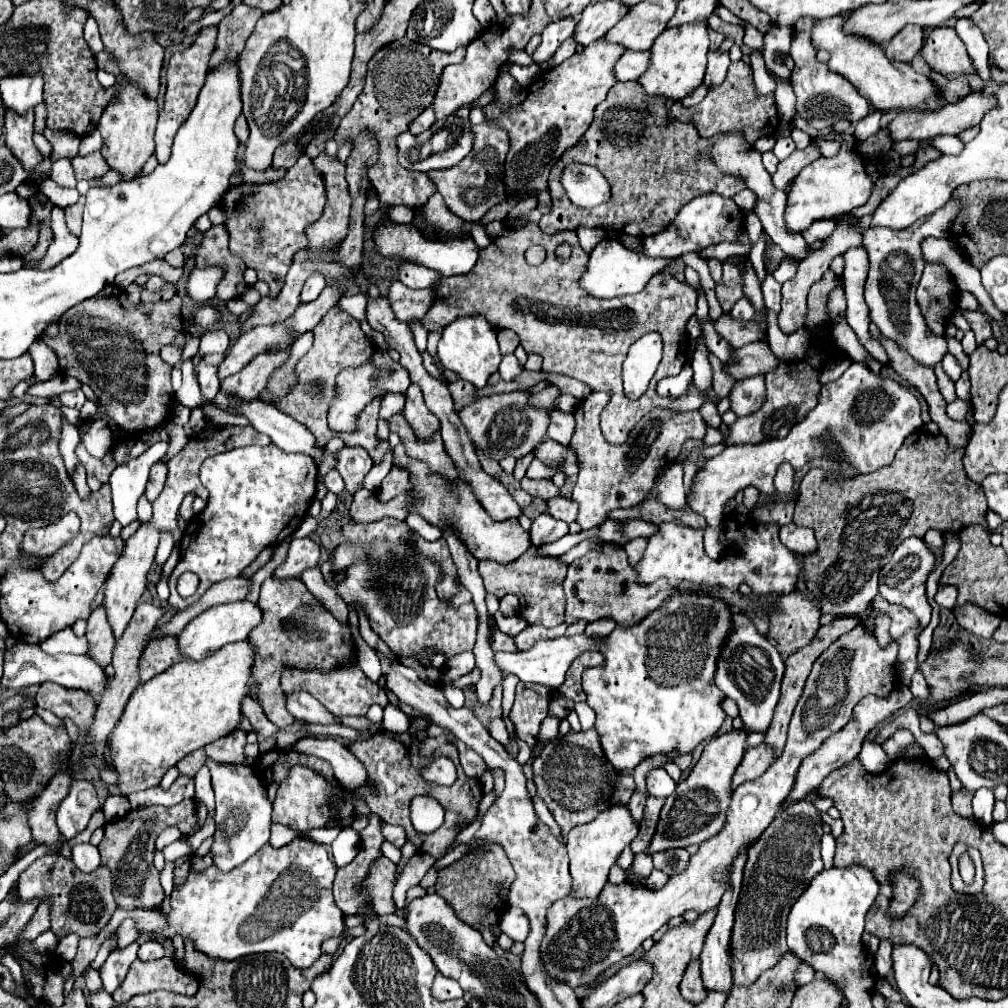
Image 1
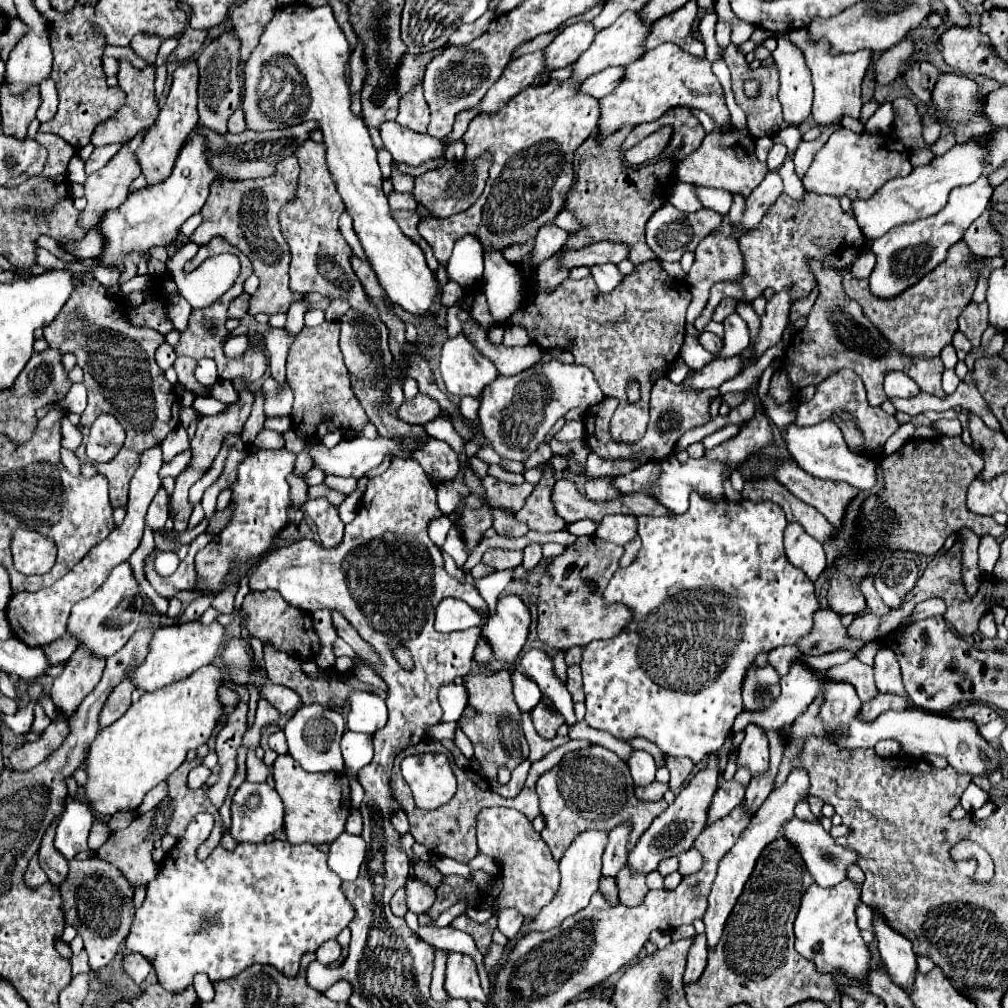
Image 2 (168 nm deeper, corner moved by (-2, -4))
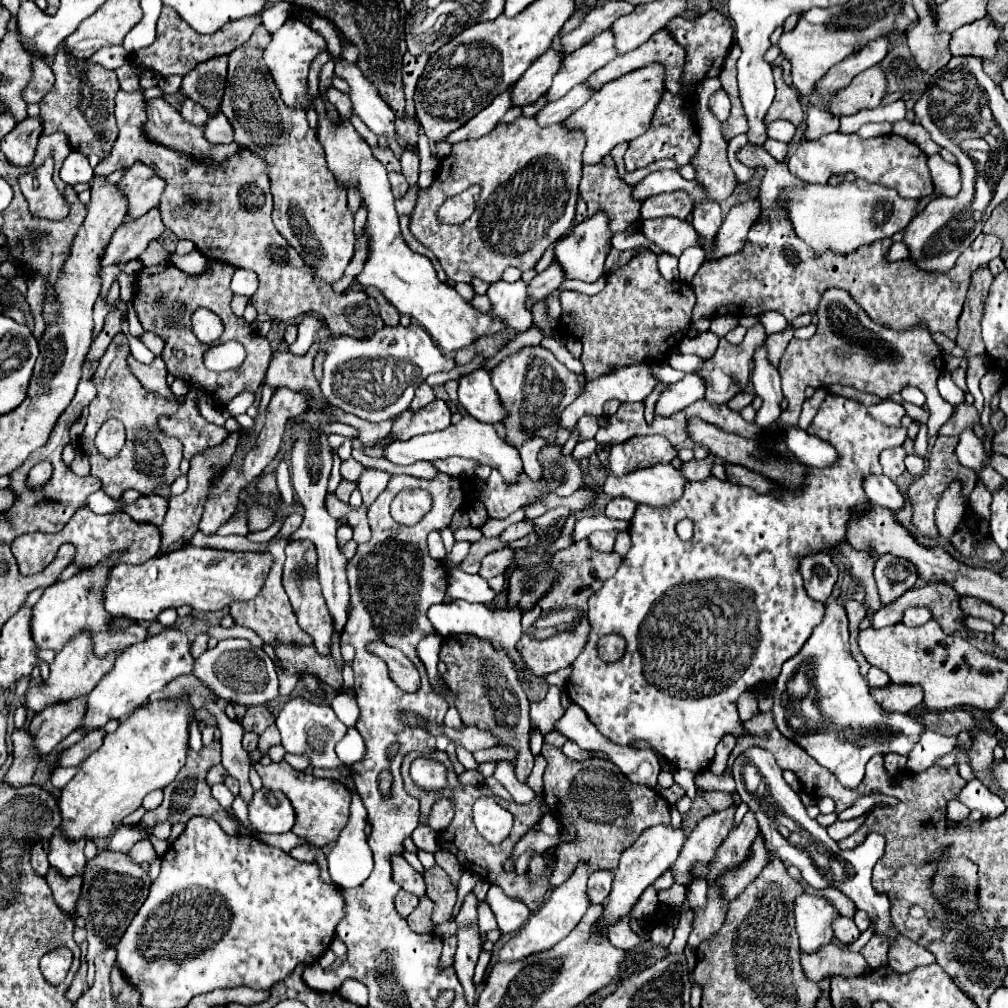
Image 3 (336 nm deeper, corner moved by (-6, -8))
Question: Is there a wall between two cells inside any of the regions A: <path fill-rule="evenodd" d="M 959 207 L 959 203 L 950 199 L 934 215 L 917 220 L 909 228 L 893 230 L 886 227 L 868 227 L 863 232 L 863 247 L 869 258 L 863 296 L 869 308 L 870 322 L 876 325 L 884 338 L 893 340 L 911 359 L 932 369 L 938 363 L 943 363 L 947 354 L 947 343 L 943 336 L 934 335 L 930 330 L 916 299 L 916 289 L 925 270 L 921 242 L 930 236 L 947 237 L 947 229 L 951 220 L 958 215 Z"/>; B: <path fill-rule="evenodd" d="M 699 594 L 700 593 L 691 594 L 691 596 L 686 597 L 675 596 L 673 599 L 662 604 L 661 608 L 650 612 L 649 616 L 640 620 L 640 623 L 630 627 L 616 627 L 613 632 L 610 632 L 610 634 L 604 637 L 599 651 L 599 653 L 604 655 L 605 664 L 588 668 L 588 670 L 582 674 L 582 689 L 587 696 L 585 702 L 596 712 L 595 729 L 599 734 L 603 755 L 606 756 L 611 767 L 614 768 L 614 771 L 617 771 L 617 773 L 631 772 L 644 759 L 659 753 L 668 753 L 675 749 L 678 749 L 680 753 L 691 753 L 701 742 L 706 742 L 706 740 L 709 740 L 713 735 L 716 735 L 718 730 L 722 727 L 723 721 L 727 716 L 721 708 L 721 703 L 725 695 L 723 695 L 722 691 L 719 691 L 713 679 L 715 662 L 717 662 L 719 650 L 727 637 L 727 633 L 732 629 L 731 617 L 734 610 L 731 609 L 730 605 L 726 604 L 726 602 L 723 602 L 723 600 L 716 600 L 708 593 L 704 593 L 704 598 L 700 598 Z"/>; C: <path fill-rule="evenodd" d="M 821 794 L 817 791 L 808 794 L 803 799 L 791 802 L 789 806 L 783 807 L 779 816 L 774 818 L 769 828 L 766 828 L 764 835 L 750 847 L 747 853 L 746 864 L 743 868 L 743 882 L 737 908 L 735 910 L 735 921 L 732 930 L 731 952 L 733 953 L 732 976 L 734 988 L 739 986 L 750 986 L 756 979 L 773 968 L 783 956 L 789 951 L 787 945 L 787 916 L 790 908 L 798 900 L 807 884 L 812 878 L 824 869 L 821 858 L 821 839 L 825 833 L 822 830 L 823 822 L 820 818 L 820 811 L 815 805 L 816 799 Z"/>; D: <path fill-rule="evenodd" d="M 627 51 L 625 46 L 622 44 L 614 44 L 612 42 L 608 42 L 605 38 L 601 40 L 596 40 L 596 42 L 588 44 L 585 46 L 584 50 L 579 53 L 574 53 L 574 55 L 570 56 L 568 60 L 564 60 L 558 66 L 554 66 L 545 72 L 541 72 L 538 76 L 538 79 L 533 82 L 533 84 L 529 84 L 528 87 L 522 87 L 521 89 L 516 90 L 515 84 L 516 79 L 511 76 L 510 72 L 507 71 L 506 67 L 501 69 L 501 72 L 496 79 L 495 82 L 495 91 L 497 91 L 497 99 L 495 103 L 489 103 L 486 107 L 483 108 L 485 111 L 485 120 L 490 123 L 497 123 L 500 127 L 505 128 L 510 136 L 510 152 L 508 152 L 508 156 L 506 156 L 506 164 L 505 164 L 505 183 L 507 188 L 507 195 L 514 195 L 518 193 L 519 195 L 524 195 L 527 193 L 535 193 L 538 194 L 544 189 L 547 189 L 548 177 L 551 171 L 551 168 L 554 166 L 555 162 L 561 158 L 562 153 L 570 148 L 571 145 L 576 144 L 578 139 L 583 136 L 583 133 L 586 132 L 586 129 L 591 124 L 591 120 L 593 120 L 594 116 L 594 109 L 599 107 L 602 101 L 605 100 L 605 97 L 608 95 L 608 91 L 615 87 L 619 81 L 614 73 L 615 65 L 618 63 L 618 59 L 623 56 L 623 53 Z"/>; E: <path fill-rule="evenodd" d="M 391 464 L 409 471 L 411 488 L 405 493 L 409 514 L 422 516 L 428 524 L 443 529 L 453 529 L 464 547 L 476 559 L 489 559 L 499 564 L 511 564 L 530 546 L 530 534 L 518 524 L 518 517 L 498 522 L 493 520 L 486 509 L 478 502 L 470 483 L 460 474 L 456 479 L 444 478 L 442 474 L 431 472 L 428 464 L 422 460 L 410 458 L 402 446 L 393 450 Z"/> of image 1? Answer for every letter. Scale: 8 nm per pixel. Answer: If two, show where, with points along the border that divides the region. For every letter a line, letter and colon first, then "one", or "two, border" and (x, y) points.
A: one
B: one
C: one
D: one
E: one

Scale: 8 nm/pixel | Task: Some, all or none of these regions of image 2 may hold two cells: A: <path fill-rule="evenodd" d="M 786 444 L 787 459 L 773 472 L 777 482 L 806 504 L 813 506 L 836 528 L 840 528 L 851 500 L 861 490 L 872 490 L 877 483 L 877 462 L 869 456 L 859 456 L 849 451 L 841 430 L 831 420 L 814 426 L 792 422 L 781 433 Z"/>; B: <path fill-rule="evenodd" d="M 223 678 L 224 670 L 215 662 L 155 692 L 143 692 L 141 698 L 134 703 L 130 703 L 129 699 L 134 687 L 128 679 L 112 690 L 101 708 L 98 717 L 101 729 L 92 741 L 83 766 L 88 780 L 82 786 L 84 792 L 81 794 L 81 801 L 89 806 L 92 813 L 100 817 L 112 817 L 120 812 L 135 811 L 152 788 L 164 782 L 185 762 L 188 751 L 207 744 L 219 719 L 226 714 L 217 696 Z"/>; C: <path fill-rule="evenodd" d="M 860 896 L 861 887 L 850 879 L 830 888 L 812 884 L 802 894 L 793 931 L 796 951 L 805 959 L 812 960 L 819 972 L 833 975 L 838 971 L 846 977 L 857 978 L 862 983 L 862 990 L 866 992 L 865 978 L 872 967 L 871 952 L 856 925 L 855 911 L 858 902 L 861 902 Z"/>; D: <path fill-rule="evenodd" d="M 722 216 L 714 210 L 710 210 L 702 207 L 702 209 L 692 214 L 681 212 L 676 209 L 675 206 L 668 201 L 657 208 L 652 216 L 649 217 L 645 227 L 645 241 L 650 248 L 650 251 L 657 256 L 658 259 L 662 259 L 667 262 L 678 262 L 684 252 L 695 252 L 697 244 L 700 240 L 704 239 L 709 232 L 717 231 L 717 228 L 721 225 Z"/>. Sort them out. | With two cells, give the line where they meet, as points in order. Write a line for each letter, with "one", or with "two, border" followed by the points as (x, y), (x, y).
A: two, border (787, 457), (795, 461), (811, 475), (824, 479), (845, 481), (860, 490)
B: two, border (130, 703), (126, 711), (118, 719), (101, 729)
C: one
D: one

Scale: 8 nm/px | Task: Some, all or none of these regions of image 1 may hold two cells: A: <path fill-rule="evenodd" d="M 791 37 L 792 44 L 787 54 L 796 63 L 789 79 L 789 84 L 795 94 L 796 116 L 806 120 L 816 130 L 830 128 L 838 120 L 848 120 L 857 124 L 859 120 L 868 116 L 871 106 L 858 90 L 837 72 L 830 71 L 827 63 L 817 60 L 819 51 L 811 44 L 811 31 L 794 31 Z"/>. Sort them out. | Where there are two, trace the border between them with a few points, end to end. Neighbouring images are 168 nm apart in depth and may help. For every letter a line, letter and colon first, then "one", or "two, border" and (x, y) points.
A: one

